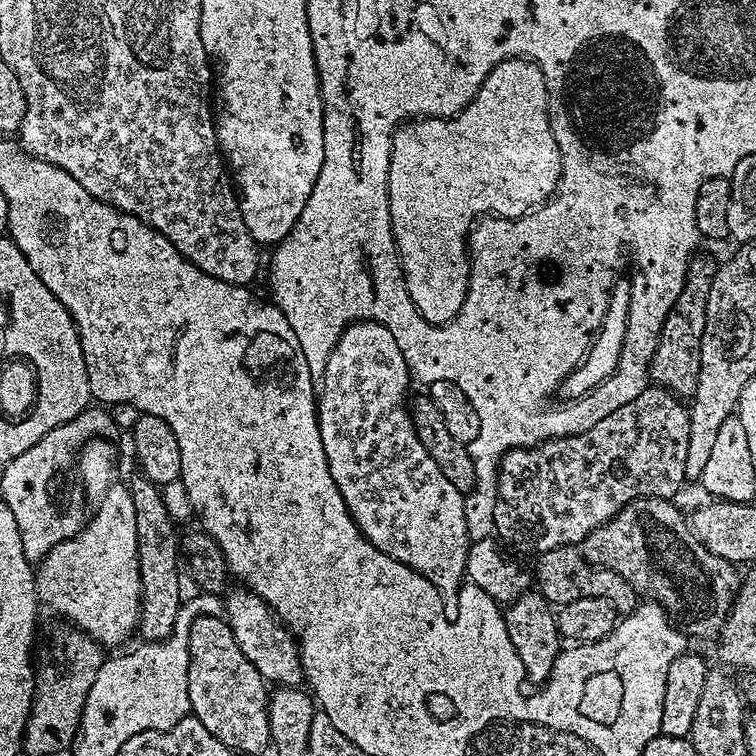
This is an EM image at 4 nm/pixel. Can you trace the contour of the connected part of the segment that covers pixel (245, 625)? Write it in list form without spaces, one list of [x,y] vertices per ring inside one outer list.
[[[243,586],[234,588],[223,597],[222,615],[228,621],[230,630],[234,634],[234,642],[238,642],[238,650],[242,650],[246,658],[250,658],[250,666],[254,666],[254,670],[258,670],[258,674],[262,674],[262,678],[269,685],[285,688],[303,685],[304,671],[300,661],[300,645],[296,637],[276,617],[271,606],[262,597],[249,592]]]

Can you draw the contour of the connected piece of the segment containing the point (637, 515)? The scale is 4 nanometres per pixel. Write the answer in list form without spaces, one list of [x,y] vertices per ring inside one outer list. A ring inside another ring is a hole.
[[[643,496],[632,500],[614,514],[602,526],[598,526],[584,540],[582,551],[594,566],[614,570],[614,574],[622,574],[626,582],[630,582],[637,597],[653,604],[661,604],[669,620],[684,633],[685,637],[712,636],[719,637],[728,613],[732,611],[732,603],[736,593],[740,591],[742,576],[737,565],[726,558],[718,558],[718,554],[710,554],[704,543],[692,533],[691,523],[675,508],[672,500],[659,500],[653,496]]]

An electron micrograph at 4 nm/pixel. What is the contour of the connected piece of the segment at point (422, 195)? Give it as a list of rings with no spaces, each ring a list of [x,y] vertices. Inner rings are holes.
[[[513,58],[501,60],[490,70],[486,82],[474,94],[474,98],[457,116],[425,116],[407,121],[396,129],[392,135],[390,150],[390,170],[388,171],[388,221],[392,223],[392,238],[397,256],[400,257],[400,271],[404,274],[406,290],[414,302],[418,314],[422,314],[426,324],[449,324],[462,310],[462,302],[468,293],[468,234],[472,231],[478,218],[491,214],[496,218],[517,220],[545,204],[556,192],[562,174],[562,154],[558,150],[558,141],[554,138],[552,117],[550,115],[550,89],[546,86],[544,72],[532,60]]]

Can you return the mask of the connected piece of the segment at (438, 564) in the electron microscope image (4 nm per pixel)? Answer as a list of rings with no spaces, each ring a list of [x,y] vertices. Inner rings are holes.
[[[357,320],[355,324],[348,325],[334,350],[329,352],[324,375],[318,380],[316,419],[320,421],[322,450],[326,450],[330,474],[346,502],[348,513],[359,526],[360,533],[374,547],[382,550],[382,554],[422,574],[445,601],[452,602],[455,596],[457,599],[461,595],[466,580],[470,516],[466,511],[465,493],[458,491],[454,482],[438,470],[434,458],[426,454],[426,446],[418,442],[418,434],[406,407],[410,381],[406,358],[402,350],[398,350],[394,334],[373,320]]]

